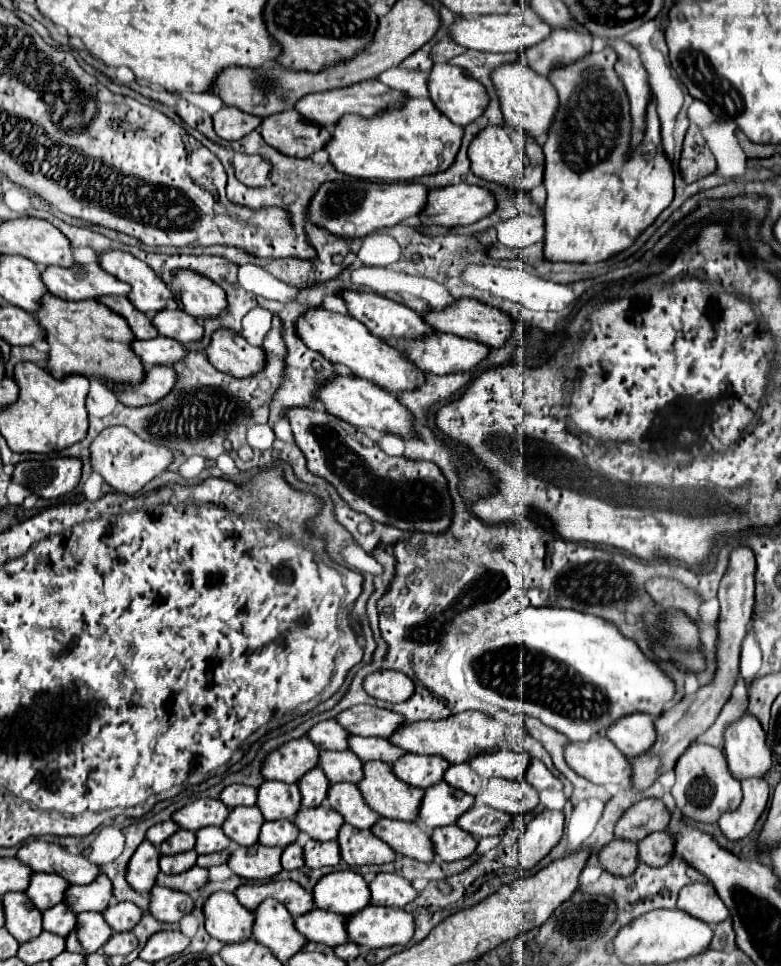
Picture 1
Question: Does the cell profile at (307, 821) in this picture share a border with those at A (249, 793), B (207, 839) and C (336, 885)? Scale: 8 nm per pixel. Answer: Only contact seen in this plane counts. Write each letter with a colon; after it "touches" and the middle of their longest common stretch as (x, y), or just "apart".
A: apart
B: apart
C: apart

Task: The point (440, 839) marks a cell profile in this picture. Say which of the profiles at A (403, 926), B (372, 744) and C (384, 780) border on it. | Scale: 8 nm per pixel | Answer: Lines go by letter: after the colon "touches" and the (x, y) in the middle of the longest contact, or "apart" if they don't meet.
A: apart
B: apart
C: apart

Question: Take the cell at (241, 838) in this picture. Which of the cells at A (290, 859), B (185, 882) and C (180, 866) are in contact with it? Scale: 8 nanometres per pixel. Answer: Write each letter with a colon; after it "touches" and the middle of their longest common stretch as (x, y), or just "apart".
A: apart
B: apart
C: apart

